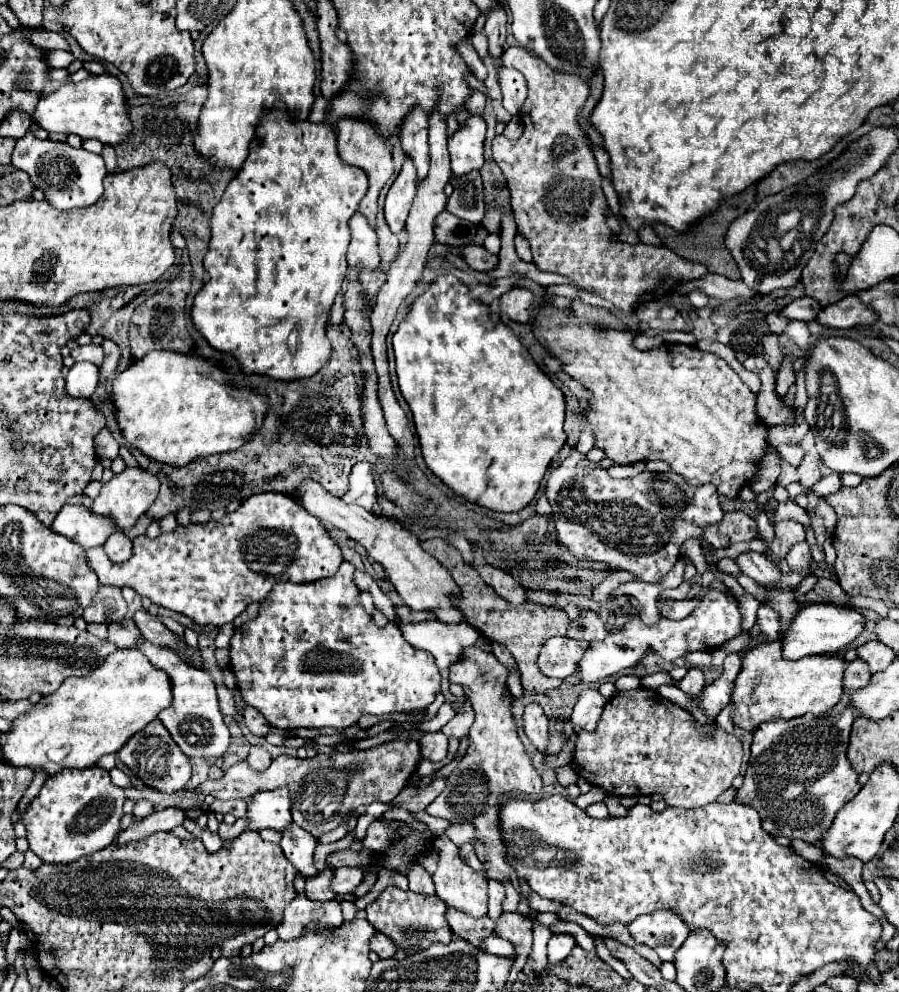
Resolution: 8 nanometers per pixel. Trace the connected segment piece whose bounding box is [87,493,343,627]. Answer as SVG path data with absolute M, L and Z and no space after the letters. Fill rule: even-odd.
M259 493L245 499L235 513L229 513L225 521L215 523L189 523L177 525L175 531L161 533L155 539L139 535L133 539L133 555L125 563L111 563L103 549L87 551L89 565L95 569L101 585L115 587L133 587L141 597L151 599L153 603L177 611L197 625L215 625L221 627L231 623L241 615L251 603L259 603L269 595L269 589L277 581L297 581L311 583L337 573L343 563L343 553L329 531L313 515L301 509L301 503L291 495L283 493Z

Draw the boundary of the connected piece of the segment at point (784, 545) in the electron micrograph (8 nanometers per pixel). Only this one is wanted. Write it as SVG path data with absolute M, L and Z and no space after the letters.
M781 521L775 529L775 539L769 545L769 557L773 561L783 561L789 549L805 541L805 527L795 521Z

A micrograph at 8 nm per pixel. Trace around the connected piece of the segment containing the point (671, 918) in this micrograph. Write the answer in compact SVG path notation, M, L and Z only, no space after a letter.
M661 909L631 921L629 933L637 941L653 947L661 961L673 961L689 935L689 925L673 909Z

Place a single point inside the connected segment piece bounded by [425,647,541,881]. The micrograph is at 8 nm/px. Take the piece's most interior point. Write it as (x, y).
(495, 763)

